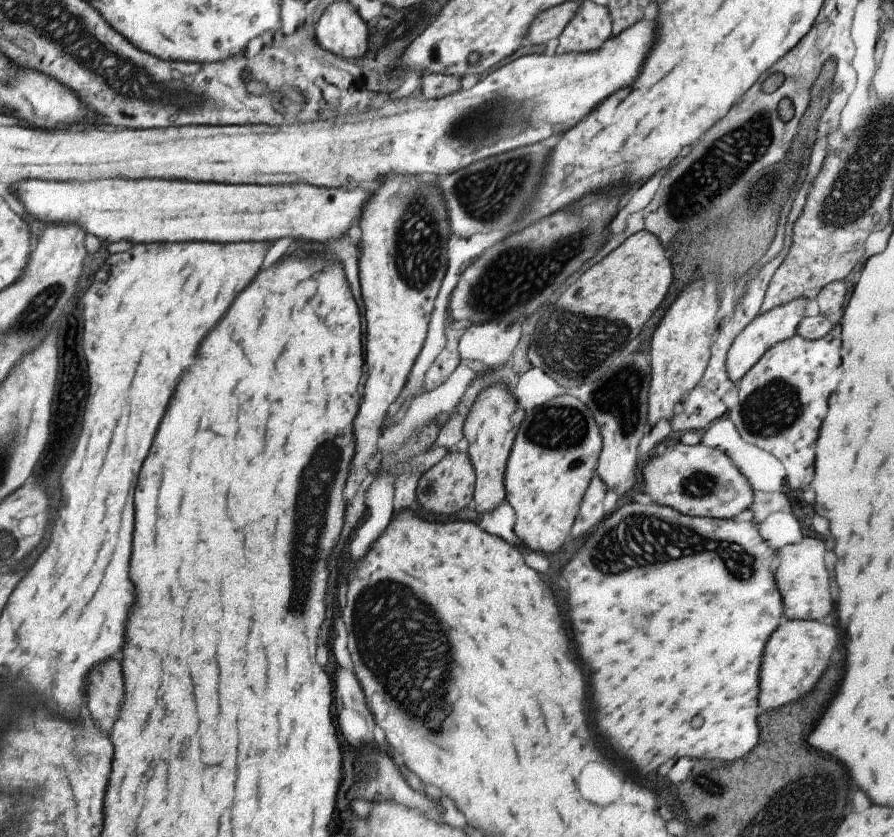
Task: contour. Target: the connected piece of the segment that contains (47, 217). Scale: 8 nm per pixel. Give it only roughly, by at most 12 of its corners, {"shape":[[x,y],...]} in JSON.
{"shape":[[173,180],[15,186],[117,242],[333,240],[359,188]]}

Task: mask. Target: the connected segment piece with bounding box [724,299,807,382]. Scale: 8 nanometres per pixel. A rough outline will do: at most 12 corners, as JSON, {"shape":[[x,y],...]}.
{"shape":[[806,303],[758,314],[727,349],[737,382],[770,346],[796,334]]}

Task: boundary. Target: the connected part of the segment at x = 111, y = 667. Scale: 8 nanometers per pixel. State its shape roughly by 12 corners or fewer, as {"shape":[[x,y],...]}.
{"shape":[[115,660],[95,666],[87,678],[87,708],[109,730],[121,702]]}

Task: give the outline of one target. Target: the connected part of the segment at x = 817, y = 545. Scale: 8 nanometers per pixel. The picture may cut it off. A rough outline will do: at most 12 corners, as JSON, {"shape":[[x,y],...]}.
{"shape":[[823,542],[774,549],[772,577],[785,619],[833,608]]}

